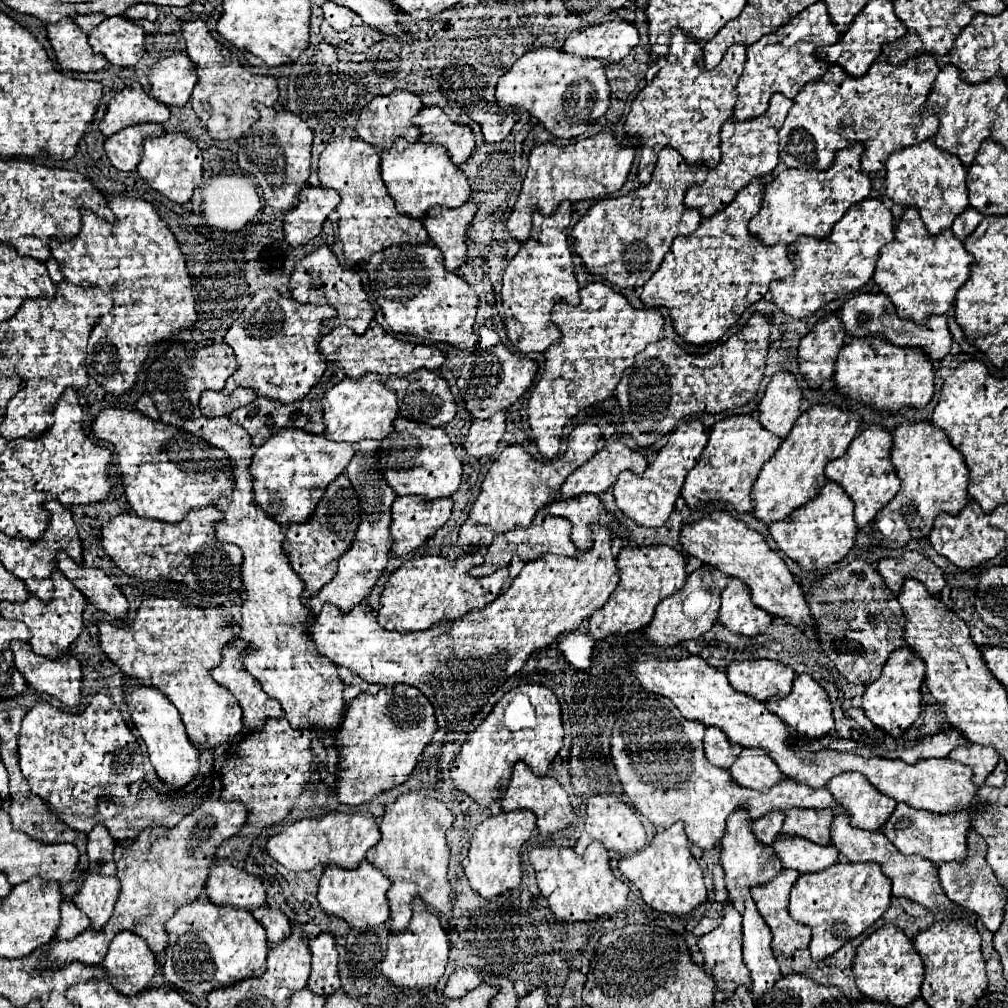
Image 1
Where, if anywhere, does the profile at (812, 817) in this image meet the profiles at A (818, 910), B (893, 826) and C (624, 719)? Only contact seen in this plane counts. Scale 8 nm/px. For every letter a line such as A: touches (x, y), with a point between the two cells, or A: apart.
A: apart
B: apart
C: touches (812, 808)

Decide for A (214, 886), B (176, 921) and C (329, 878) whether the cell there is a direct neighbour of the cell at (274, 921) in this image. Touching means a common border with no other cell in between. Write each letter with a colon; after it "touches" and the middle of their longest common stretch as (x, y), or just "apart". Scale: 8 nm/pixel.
A: touches (258, 906)
B: touches (261, 927)
C: apart

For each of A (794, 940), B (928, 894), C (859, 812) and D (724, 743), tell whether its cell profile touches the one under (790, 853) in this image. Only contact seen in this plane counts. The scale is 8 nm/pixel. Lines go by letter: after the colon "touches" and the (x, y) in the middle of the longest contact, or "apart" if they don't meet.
A: touches (792, 869)
B: touches (837, 848)
C: apart
D: apart

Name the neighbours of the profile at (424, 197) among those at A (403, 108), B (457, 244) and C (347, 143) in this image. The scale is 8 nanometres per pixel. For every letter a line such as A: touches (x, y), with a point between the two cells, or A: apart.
A: touches (400, 137)
B: touches (444, 206)
C: touches (391, 195)

